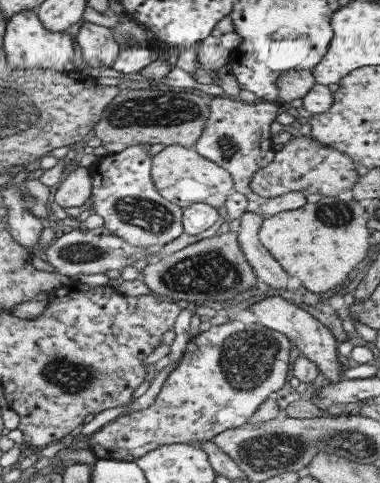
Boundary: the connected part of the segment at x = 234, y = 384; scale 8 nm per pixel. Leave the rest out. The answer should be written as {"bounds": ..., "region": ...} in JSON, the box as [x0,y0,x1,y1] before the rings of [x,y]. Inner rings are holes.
{"bounds":[89,320,293,462],"region":[[[234,320],[222,325],[211,326],[207,331],[191,337],[184,357],[177,368],[167,377],[155,402],[141,412],[122,415],[97,430],[90,437],[89,449],[97,459],[134,462],[149,451],[169,444],[195,445],[200,441],[212,440],[218,433],[248,423],[253,413],[261,407],[269,395],[283,388],[289,373],[289,358],[293,345],[281,332],[269,329],[257,322],[253,324]]]}

